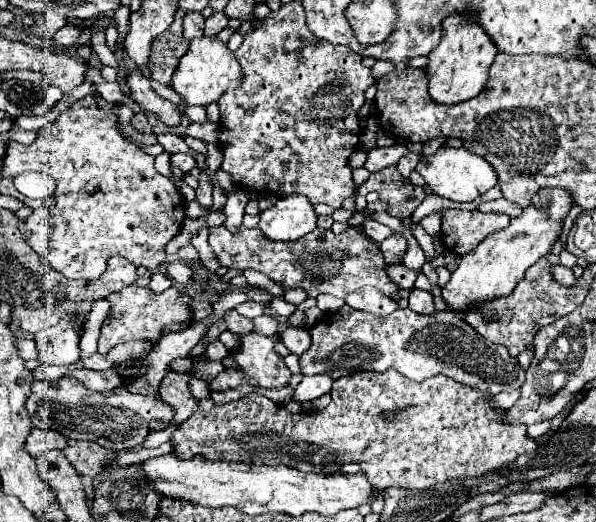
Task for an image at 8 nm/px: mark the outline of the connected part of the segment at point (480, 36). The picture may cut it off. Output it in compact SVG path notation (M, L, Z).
M450 16L442 24L442 38L440 44L428 54L426 64L426 76L428 76L428 94L436 104L458 104L464 100L470 100L478 96L488 80L490 80L490 64L494 62L498 50L494 48L494 42L482 32L482 26L470 16Z

